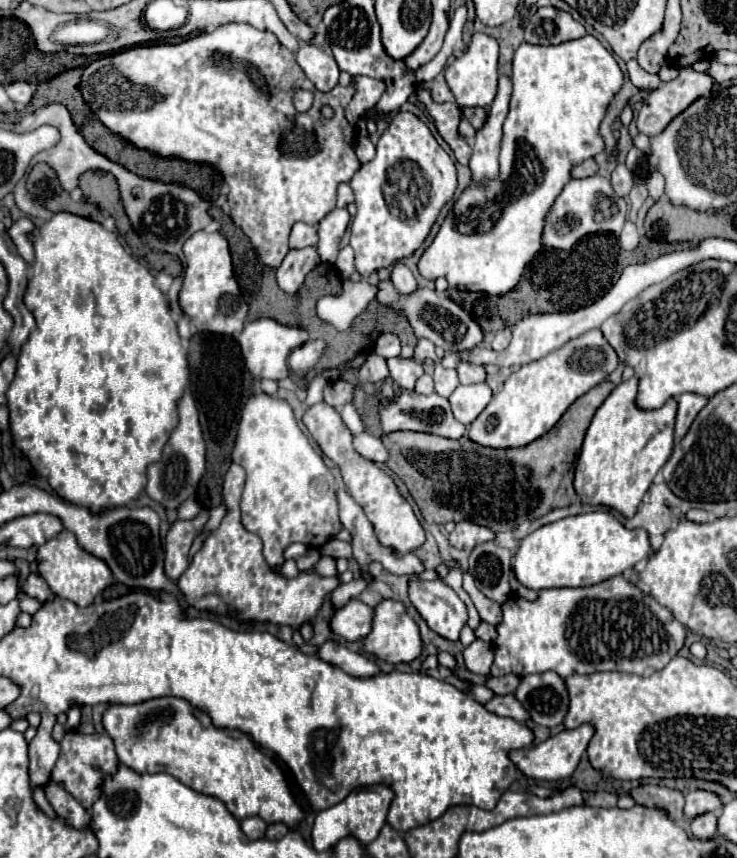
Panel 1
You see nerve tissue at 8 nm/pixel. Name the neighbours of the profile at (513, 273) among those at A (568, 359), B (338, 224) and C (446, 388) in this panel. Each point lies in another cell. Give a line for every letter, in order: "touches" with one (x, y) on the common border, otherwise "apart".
A: apart
B: apart
C: apart

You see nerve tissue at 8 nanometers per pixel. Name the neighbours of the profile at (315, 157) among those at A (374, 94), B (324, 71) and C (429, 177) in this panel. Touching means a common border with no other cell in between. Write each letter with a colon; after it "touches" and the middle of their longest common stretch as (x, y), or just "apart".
A: touches (348, 104)
B: touches (309, 79)
C: touches (355, 172)

